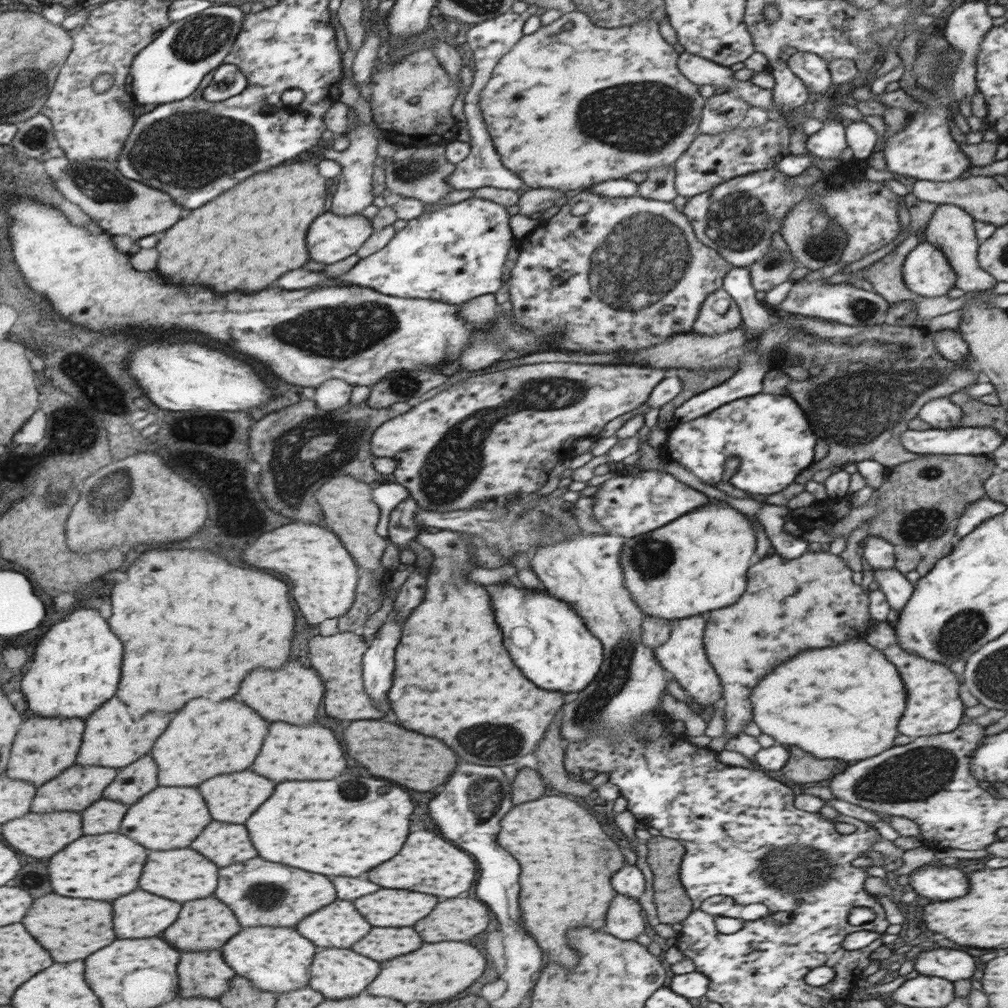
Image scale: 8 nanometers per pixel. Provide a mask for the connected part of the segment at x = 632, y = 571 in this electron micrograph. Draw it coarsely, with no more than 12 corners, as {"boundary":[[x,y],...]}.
{"boundary":[[710,502],[626,538],[625,587],[671,621],[734,604],[756,532]]}

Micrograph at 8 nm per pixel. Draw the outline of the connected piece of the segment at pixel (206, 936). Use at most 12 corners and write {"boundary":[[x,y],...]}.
{"boundary":[[215,896],[182,906],[162,936],[180,950],[221,950],[241,932]]}

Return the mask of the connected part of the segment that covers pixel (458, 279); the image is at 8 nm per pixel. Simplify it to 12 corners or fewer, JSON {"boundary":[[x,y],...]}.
{"boundary":[[505,206],[424,212],[338,278],[455,305],[505,284]]}

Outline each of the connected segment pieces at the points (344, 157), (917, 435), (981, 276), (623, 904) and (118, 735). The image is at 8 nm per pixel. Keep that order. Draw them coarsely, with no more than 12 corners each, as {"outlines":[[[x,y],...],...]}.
{"outlines":[[[372,121],[347,133],[344,151],[324,151],[342,166],[330,212],[362,214],[373,204],[378,134]],[[994,428],[906,429],[902,447],[920,455],[992,455]],[[940,204],[922,239],[943,252],[955,287],[992,289],[998,281],[978,262],[973,218]],[[618,894],[606,932],[636,941],[646,932],[639,902]],[[114,696],[85,719],[80,766],[124,768],[174,714],[134,722]]]}

